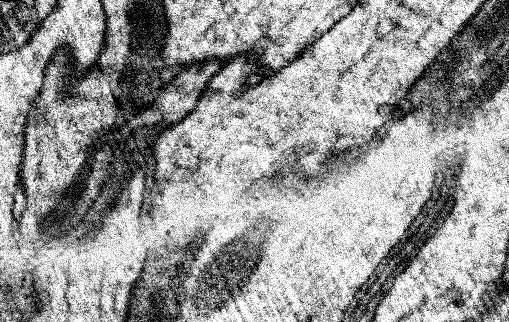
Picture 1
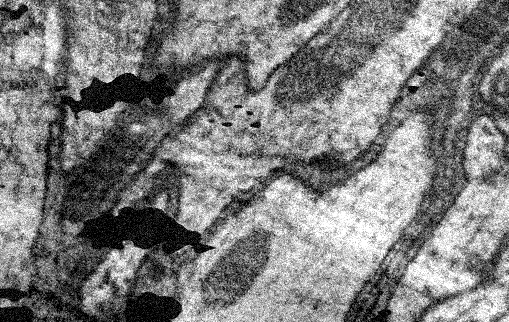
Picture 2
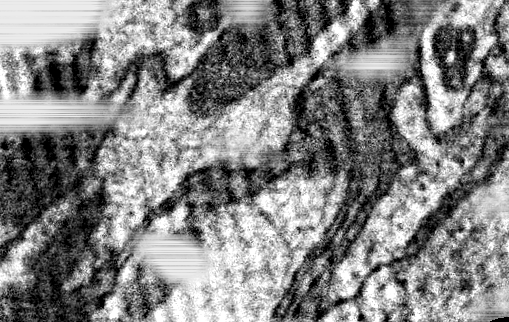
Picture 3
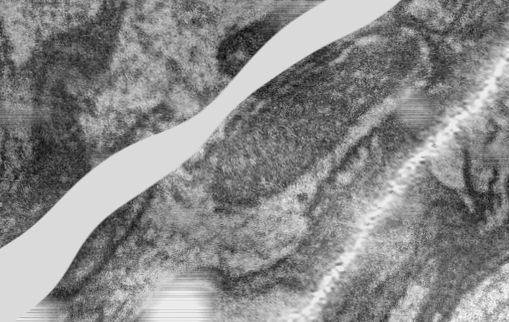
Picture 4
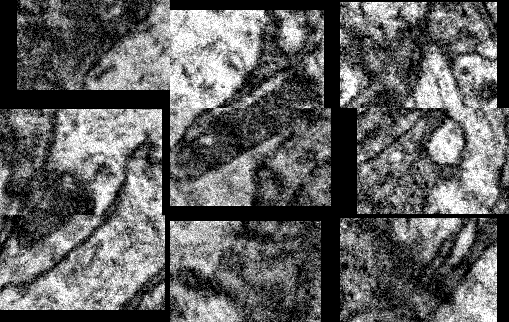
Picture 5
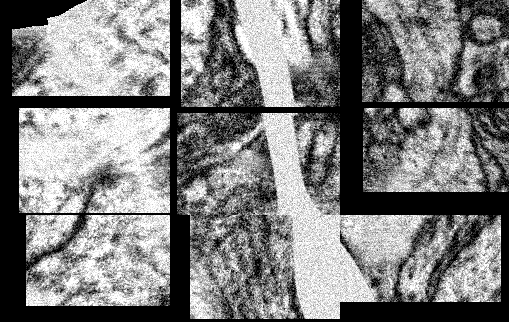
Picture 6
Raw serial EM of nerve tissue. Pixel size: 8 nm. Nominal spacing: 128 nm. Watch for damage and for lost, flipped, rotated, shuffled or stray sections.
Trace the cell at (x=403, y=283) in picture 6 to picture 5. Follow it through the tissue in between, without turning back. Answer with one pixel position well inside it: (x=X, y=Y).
(x=463, y=246)

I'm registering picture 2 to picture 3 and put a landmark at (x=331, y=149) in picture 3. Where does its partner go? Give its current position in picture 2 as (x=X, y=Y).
(x=386, y=181)

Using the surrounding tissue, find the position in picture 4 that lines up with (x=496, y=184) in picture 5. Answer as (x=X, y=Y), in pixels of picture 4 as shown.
(x=489, y=200)

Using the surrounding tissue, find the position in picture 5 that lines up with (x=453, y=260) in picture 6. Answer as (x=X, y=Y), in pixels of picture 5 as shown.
(x=462, y=299)

